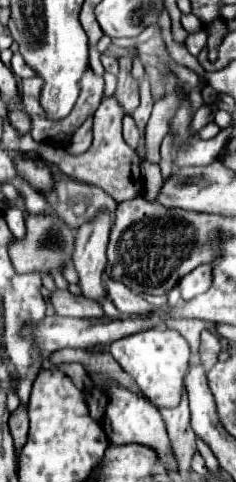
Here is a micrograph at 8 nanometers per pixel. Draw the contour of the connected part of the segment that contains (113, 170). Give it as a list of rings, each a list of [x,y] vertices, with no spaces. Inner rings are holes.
[[[112,95],[104,99],[98,111],[94,113],[94,141],[86,153],[70,155],[62,147],[50,147],[44,143],[38,147],[38,153],[44,161],[58,165],[58,169],[66,173],[68,177],[74,177],[82,183],[90,183],[104,189],[118,203],[134,199],[142,191],[142,159],[138,159],[138,153],[130,149],[122,139],[122,117],[124,117],[122,105]]]

